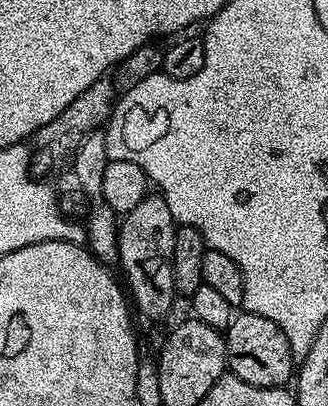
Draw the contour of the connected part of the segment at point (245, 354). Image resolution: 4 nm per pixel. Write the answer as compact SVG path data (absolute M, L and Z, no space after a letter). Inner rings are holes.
M238 312L228 329L224 330L223 336L228 372L243 379L243 383L264 389L279 389L294 380L295 362L287 343L287 335L283 335L283 331L279 331L271 319L263 319L263 315L254 313Z

